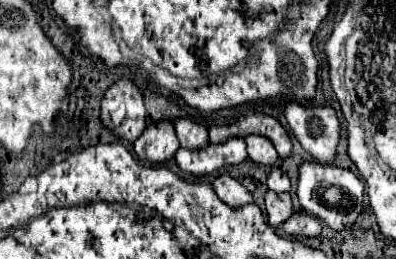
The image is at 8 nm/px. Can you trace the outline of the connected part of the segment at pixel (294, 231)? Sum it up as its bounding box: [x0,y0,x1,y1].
[284,213,322,239]

